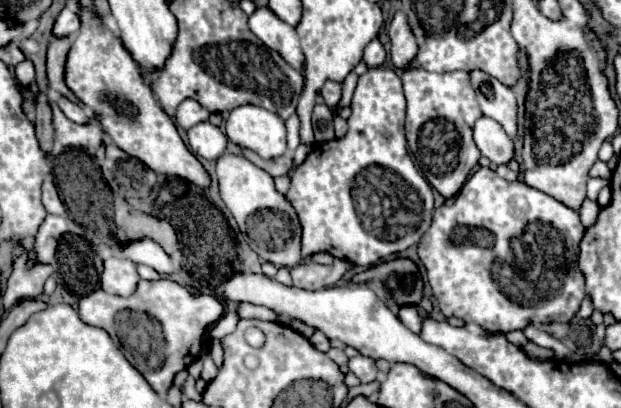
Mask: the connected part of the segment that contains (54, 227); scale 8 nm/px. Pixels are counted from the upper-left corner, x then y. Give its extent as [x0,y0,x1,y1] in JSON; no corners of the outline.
[36,216,68,262]

